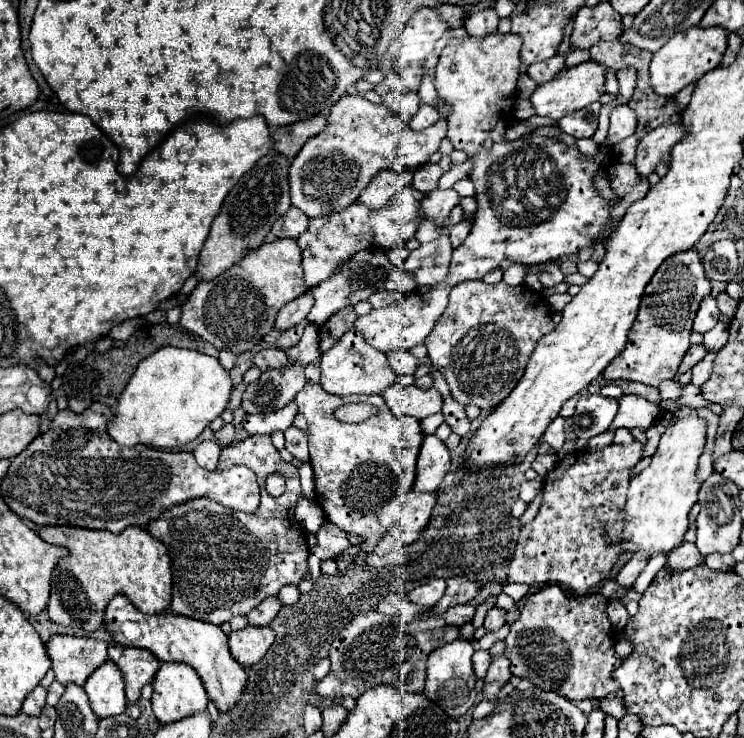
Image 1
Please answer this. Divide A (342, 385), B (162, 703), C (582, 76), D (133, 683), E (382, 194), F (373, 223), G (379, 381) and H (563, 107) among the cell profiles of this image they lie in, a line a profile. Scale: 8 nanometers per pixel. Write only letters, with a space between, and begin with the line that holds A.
A G
B
C H
D
E
F

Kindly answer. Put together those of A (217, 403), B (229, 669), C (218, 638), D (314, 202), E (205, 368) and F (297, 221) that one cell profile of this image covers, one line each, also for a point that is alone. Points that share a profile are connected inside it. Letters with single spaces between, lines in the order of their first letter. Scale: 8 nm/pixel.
A E
B C
D
F

